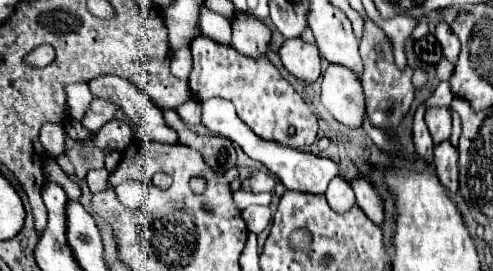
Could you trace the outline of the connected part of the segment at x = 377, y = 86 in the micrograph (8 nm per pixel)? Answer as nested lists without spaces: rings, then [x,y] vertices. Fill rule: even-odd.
[[[365,16],[365,30],[363,30],[363,38],[359,40],[359,52],[361,52],[361,60],[363,60],[363,74],[361,74],[361,84],[363,84],[363,92],[365,92],[365,108],[367,114],[373,122],[373,126],[377,128],[395,128],[401,118],[405,116],[405,112],[409,110],[413,96],[415,96],[415,88],[411,84],[411,76],[413,76],[413,68],[405,66],[403,70],[397,68],[395,60],[393,60],[393,46],[387,38],[387,34],[369,18]],[[393,110],[393,114],[389,116],[387,112]]]

